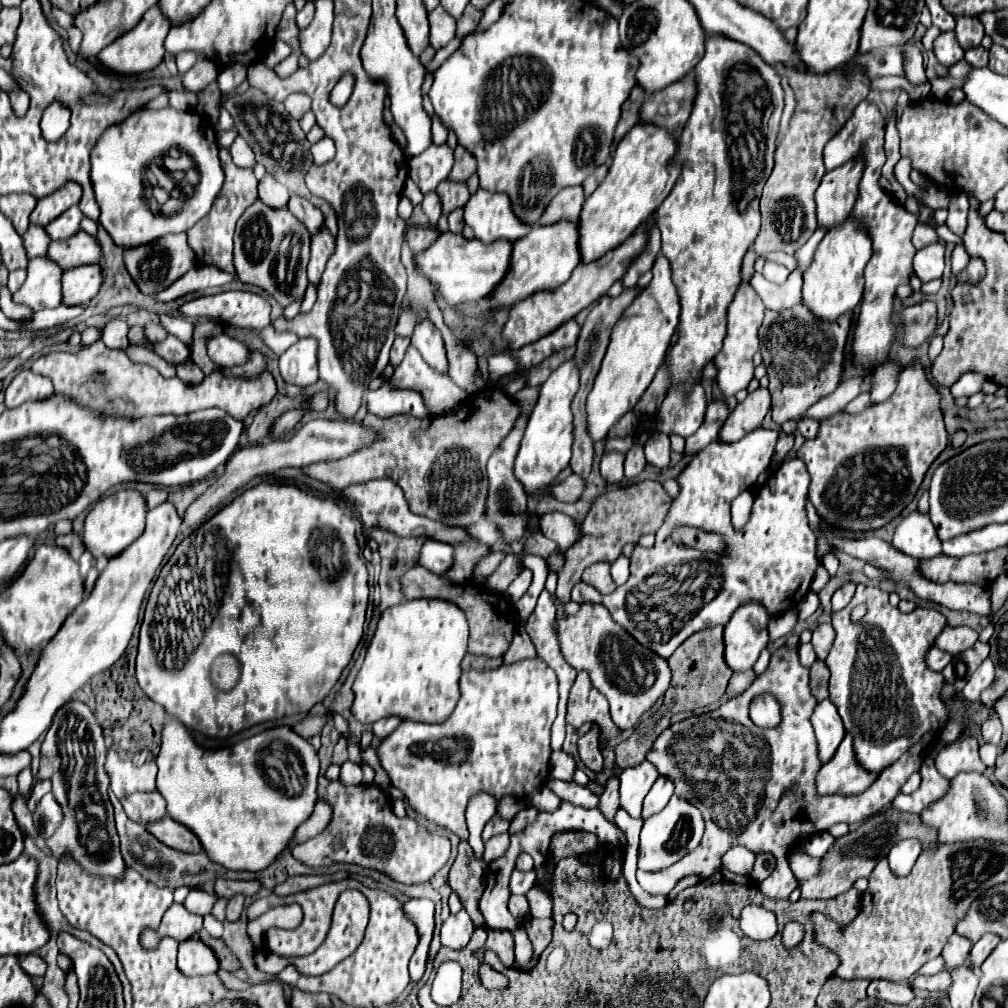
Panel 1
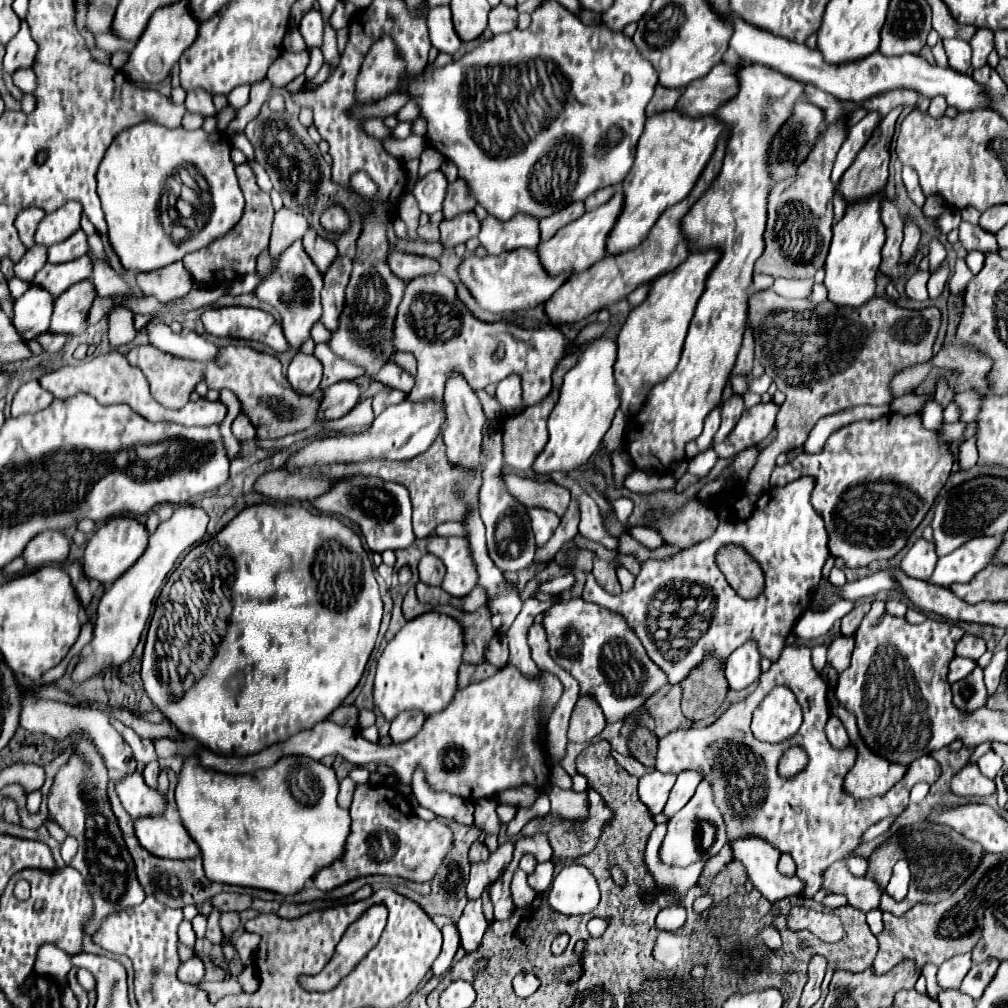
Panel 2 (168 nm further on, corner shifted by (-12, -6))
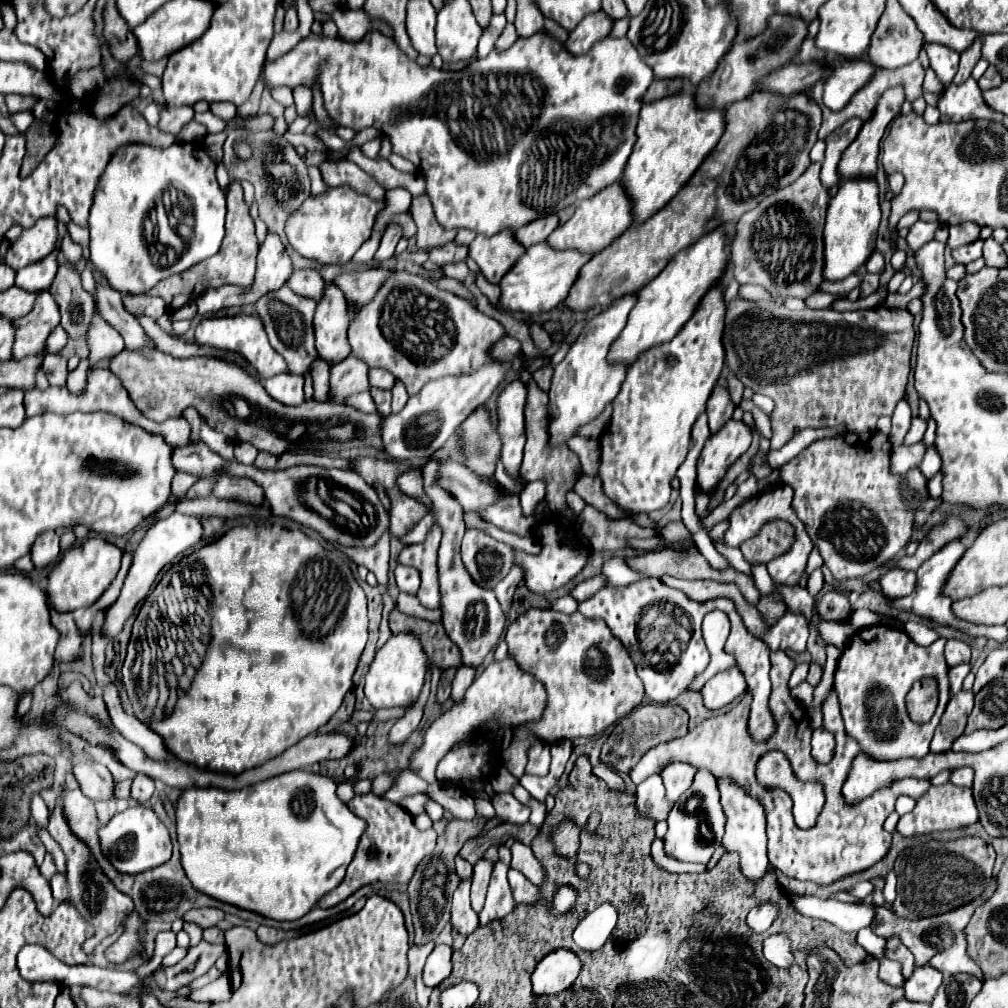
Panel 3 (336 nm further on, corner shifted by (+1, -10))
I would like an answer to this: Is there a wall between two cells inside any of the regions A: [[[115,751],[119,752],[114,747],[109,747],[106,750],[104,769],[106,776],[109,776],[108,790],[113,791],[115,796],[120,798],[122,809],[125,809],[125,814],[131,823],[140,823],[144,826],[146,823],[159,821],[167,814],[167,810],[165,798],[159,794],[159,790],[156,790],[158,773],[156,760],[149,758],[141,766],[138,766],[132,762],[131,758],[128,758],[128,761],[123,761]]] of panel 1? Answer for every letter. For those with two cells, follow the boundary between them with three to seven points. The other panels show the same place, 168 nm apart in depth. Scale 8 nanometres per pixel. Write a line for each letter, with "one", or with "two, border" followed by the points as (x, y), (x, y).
A: two, border (155, 790), (127, 793), (120, 798)

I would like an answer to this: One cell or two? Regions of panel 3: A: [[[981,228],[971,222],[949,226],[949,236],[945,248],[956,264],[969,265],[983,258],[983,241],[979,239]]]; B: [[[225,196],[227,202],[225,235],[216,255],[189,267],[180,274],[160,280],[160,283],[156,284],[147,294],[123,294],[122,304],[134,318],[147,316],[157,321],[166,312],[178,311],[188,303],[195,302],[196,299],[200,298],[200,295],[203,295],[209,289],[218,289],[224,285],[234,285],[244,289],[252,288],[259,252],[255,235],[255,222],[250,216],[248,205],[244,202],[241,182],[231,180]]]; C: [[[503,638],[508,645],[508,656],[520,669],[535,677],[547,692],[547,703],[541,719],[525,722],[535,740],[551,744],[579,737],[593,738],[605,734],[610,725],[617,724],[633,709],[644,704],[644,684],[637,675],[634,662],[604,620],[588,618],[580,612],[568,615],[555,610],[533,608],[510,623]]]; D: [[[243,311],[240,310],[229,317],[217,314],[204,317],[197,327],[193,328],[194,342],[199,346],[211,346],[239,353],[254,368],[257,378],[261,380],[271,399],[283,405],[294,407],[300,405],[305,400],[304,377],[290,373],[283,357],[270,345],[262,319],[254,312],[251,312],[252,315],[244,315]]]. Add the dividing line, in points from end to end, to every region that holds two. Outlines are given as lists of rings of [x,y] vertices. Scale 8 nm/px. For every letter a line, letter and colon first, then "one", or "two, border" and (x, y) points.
A: two, border (978, 239), (963, 244), (949, 251)
B: two, border (146, 294), (158, 296), (163, 301), (167, 311)
C: one
D: two, border (289, 373), (276, 374), (261, 380)

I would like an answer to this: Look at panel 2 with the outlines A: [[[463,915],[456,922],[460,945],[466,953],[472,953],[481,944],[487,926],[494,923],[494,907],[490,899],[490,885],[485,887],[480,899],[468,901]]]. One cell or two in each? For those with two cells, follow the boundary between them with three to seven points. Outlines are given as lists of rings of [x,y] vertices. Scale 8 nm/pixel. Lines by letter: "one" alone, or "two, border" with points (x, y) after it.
A: two, border (480, 898), (482, 914), (489, 924)

